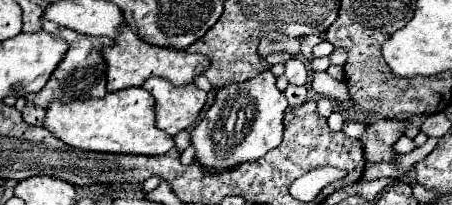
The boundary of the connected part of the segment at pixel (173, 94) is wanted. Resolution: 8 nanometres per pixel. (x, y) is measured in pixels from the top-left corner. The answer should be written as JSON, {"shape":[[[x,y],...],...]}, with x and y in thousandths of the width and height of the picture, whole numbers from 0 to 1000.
{"shape":[[[332,376],[319,405],[319,434],[345,483],[350,620],[376,659],[425,620],[456,502],[456,454],[438,434],[434,405],[389,424],[367,385]]]}

